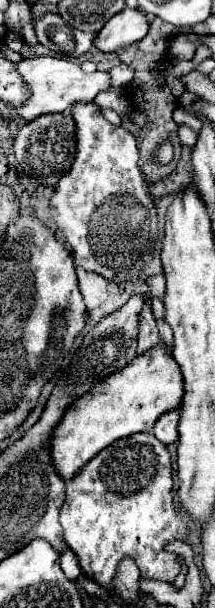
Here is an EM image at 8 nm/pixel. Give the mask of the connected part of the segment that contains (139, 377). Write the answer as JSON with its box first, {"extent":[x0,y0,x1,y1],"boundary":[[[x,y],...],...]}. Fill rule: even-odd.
{"extent":[50,346,184,480],"boundary":[[[156,346],[152,352],[138,356],[136,360],[138,362],[130,362],[126,368],[122,368],[122,372],[104,378],[98,382],[98,386],[80,396],[52,430],[50,460],[58,470],[58,476],[64,480],[72,480],[82,466],[86,466],[114,440],[136,432],[150,432],[160,414],[180,407],[184,394],[182,373],[174,358],[164,352],[164,346]]]}

